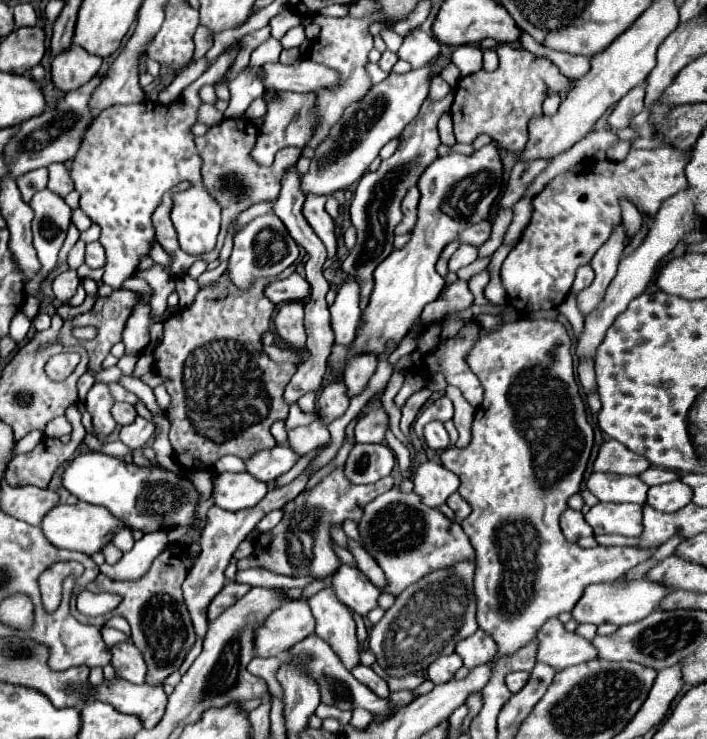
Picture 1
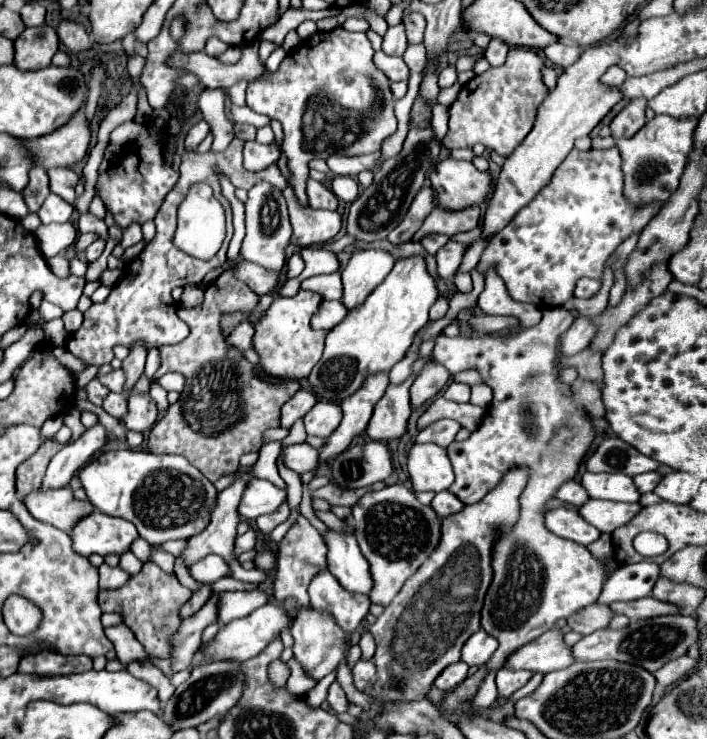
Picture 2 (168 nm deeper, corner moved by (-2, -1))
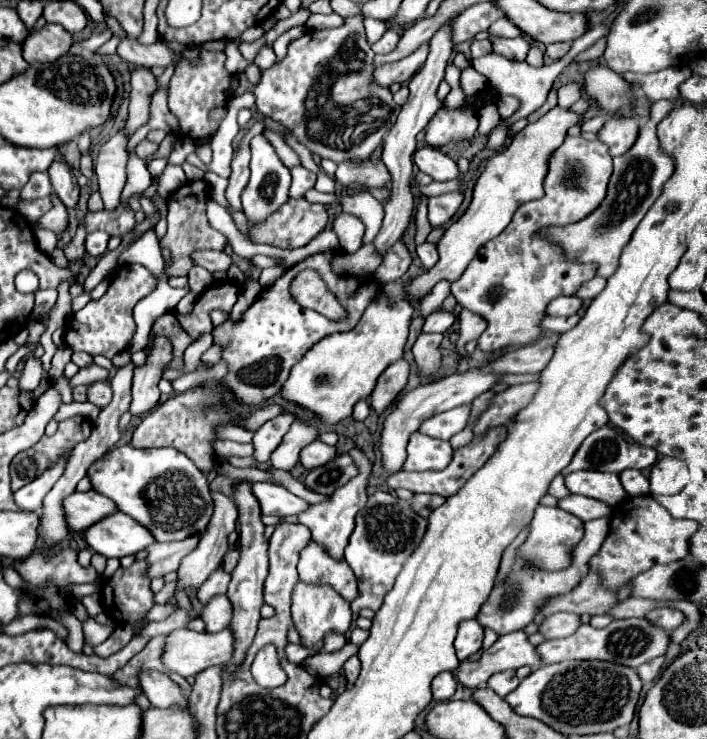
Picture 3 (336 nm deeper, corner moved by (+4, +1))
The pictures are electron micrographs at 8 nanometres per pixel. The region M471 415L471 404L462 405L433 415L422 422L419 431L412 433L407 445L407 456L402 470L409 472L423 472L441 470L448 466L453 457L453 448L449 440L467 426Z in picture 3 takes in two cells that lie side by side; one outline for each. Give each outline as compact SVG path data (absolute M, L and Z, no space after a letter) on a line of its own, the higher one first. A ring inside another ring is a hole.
M471 404L449 409L422 422L419 432L428 437L449 441L467 426L470 415Z
M416 431L409 437L402 470L423 472L445 469L452 457L453 448L449 441L428 437Z

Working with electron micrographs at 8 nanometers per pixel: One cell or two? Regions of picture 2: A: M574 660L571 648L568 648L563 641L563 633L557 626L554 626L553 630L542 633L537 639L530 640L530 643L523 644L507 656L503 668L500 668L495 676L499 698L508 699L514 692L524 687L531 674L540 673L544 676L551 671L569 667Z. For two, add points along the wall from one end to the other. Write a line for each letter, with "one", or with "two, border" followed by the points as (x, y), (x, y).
A: two, border (502, 668), (524, 669), (531, 673)

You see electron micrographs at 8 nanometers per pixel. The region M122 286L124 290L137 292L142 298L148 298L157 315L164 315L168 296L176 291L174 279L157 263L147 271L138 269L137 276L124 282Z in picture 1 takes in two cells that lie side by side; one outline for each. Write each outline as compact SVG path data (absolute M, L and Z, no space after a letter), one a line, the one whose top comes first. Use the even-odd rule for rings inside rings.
M157 263L147 271L138 269L137 276L147 281L153 289L153 295L148 299L154 313L164 315L167 309L168 296L176 291L174 279L164 271L161 264Z
M134 276L134 278L127 280L122 286L122 289L124 290L126 289L127 291L139 293L144 299L153 295L152 287L147 281L145 281L143 278L139 278L138 276Z

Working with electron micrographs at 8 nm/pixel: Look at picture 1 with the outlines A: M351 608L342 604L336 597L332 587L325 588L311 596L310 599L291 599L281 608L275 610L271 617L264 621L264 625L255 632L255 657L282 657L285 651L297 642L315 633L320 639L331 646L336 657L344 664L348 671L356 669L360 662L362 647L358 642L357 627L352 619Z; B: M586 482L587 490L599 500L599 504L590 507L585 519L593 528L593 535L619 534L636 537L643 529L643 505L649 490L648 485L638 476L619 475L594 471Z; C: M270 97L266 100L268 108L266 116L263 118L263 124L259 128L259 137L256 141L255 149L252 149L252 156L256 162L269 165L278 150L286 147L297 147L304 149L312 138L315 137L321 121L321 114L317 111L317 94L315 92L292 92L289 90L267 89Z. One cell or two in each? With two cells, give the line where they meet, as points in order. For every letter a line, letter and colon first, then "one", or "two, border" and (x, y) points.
A: two, border (307, 599), (315, 622), (315, 632)
B: two, border (599, 502), (635, 502), (642, 505)
C: one

